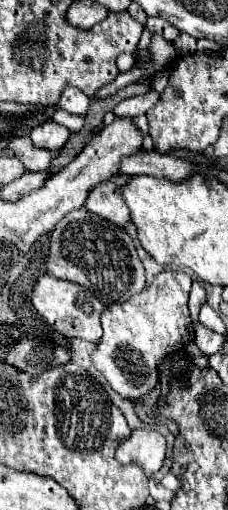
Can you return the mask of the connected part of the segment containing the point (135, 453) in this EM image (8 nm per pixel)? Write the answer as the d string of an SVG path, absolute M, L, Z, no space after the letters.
M135 429L131 437L119 445L117 461L123 465L137 463L151 475L159 471L165 461L165 437L155 429Z

